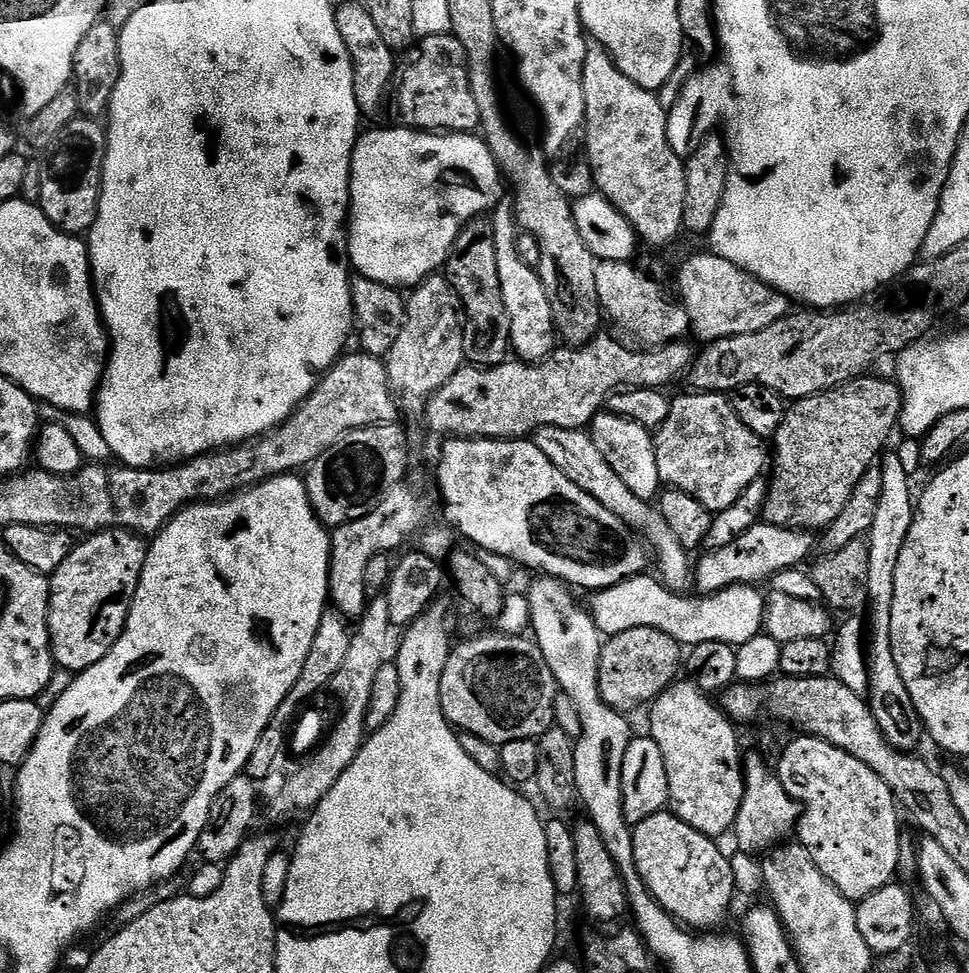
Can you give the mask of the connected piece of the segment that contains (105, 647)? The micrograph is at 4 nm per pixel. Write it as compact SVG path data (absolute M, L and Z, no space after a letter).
M122 528L98 532L81 540L84 541L73 547L70 558L66 558L66 562L62 562L62 566L52 573L48 590L48 633L52 659L59 667L61 664L68 674L85 672L90 666L102 662L114 642L118 642L148 557L145 541L137 533L126 532Z

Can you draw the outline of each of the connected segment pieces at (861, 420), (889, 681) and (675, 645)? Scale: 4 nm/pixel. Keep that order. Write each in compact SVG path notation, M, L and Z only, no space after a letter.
M876 374L861 376L841 388L795 401L785 411L782 426L778 426L774 437L776 452L774 448L763 523L826 530L836 521L846 502L850 502L862 474L877 463L892 431L897 431L902 394L900 385L888 380L879 380Z
M896 456L883 457L879 465L882 474L882 494L878 498L878 510L874 513L874 526L870 526L867 541L870 552L870 570L867 571L867 589L869 590L866 605L866 659L868 661L868 694L867 701L878 727L886 742L899 752L915 753L920 739L925 739L924 723L920 720L918 710L914 706L914 698L910 698L910 690L906 690L906 682L902 682L902 674L898 674L898 662L894 662L894 646L890 634L890 610L894 610L894 570L898 570L898 554L902 554L902 546L906 542L906 534L910 534L914 515L914 492L908 485L908 468Z
M636 628L603 641L598 682L602 698L615 712L632 714L643 704L644 707L651 705L671 684L676 683L681 672L681 644L662 630Z

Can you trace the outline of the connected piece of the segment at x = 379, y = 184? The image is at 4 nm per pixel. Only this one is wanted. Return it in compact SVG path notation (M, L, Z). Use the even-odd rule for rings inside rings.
M395 127L365 131L356 138L346 225L348 258L359 275L397 290L411 290L447 265L448 255L452 253L461 230L473 220L491 213L501 203L503 196L500 195L506 192L506 184L488 143L479 135L462 132L441 134Z

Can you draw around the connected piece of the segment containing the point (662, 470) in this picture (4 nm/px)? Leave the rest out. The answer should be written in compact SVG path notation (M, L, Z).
M688 390L685 396L675 397L670 406L670 415L660 428L655 429L654 439L658 454L658 474L661 485L677 488L679 492L690 494L690 498L698 498L702 506L713 512L724 512L738 502L742 490L750 486L750 482L761 479L763 470L770 460L770 452L764 449L765 441L734 410L731 399L719 392L698 392Z

